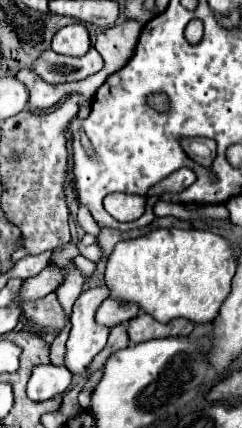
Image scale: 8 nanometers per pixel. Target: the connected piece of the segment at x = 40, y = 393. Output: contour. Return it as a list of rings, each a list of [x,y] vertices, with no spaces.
[[[38,365],[28,381],[28,397],[32,401],[46,401],[58,393],[64,393],[72,381],[72,373],[66,367]]]

